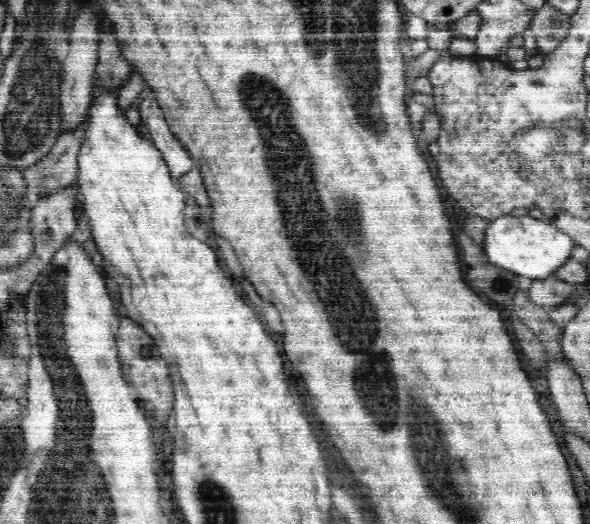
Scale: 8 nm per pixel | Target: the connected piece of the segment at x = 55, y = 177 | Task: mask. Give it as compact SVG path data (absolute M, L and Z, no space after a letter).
M87 118L72 132L62 132L42 162L22 170L28 193L39 200L44 193L54 192L59 184L70 186L72 180L76 180L76 156L81 149L86 124Z

